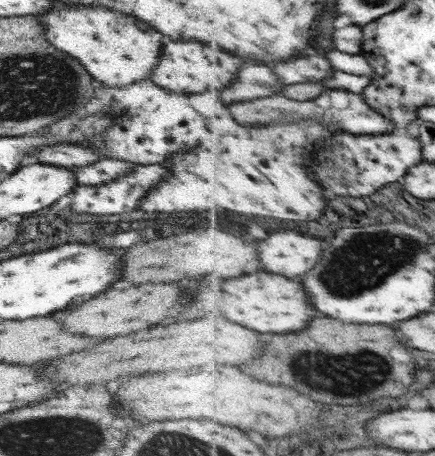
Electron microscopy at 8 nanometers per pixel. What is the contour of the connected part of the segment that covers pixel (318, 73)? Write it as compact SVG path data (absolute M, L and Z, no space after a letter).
M309 56L303 58L291 58L287 62L287 70L283 70L281 64L273 66L275 74L285 78L287 84L299 84L299 82L319 83L322 89L327 89L325 81L335 75L335 68L329 64L323 56Z

